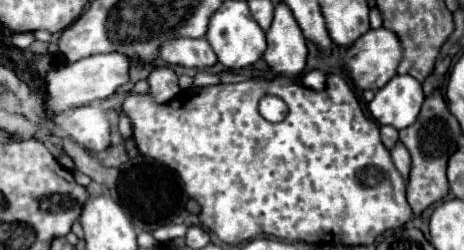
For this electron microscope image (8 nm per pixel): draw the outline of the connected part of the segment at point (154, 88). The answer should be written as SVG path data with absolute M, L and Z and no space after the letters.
M154 67L148 75L148 83L150 95L156 103L168 103L180 93L178 75L170 67Z

